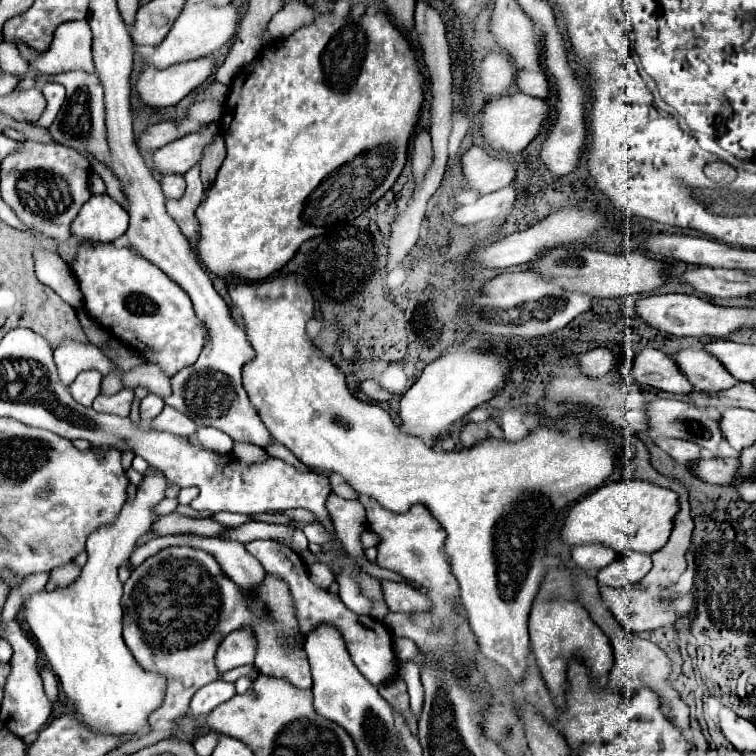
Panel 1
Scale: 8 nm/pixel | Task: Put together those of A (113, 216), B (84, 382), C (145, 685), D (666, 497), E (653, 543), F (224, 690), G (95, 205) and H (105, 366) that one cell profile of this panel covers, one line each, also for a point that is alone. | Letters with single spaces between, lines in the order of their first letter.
A G
B
C
D E
F
H

